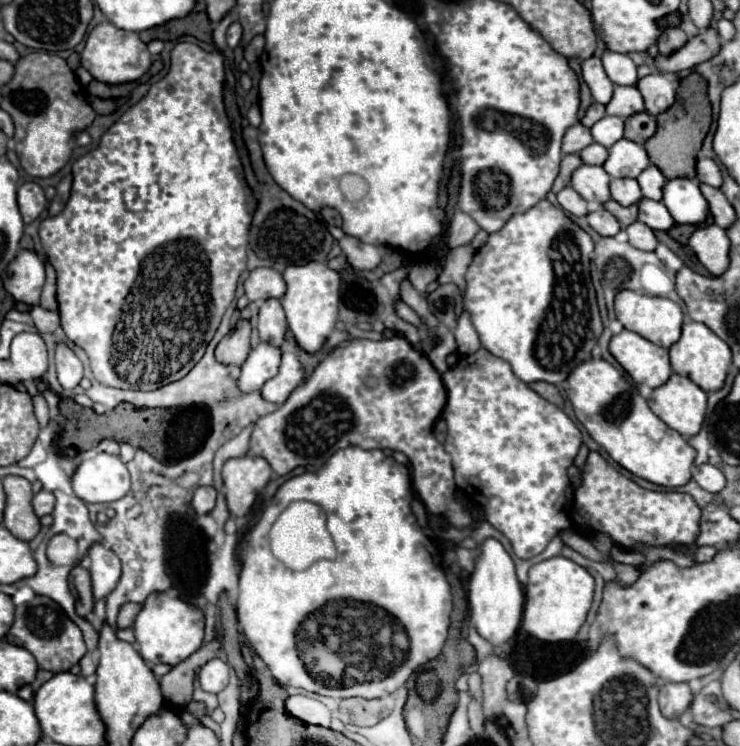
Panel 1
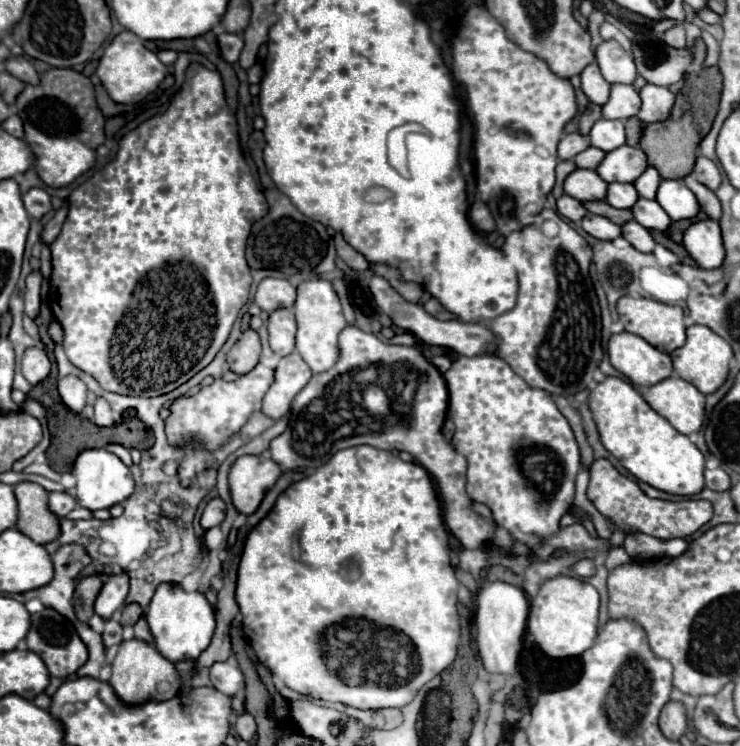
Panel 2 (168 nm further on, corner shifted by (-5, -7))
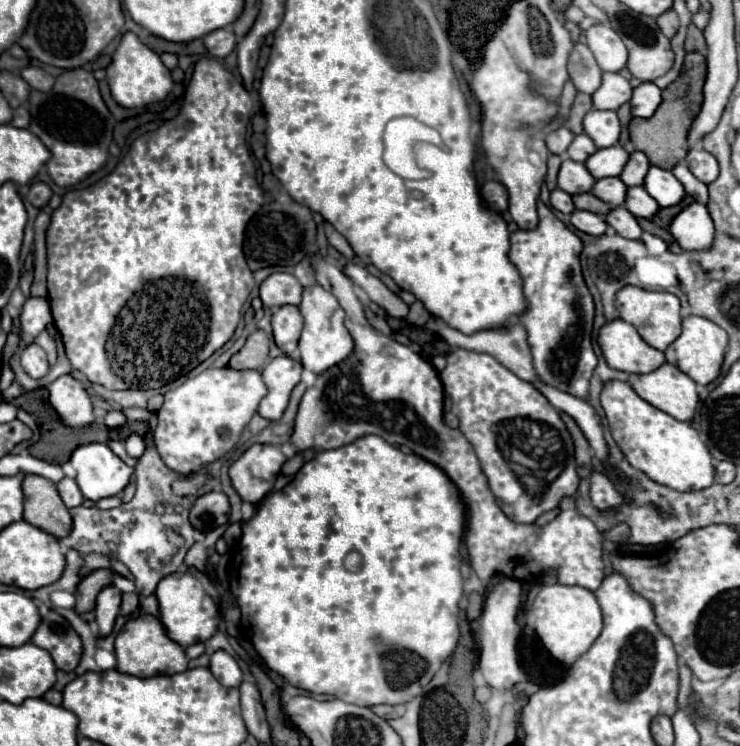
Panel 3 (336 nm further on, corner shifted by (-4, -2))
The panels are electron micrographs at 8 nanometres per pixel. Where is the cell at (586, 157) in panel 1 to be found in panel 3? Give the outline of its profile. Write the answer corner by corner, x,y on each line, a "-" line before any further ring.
575,135
573,143
569,145
567,149
567,155
573,159
573,161
585,161
589,155
593,155
597,151
595,143
587,137
587,135

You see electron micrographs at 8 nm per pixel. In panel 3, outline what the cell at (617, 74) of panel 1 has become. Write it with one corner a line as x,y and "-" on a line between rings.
607,23
589,27
585,37
601,71
621,71
627,65
627,47

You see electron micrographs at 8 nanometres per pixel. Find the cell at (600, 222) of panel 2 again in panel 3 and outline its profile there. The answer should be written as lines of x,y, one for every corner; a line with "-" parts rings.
575,209
571,213
571,225
589,235
603,235
607,229
607,223
603,217
595,215
591,211
579,211
579,209

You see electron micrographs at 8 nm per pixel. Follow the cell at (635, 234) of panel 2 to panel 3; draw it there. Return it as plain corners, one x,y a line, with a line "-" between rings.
623,205
611,209
607,213
605,221
607,221
607,225
611,225
625,239
641,239
641,235
643,235
643,229
639,227
637,219

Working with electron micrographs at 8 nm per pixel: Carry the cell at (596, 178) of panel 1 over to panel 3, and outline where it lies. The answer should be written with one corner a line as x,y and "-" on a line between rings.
565,159
561,163
559,177
557,177
559,189
567,191
569,195
587,193
587,191
591,191
593,183
595,183
595,179
593,179
593,175
589,175
589,171
583,163
577,163
577,161
571,161
571,159

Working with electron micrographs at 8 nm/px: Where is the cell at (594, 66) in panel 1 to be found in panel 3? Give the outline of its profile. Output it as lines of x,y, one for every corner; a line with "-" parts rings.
577,43
569,53
567,71
575,89
581,93
591,95
601,85
601,69
597,67
597,61
593,59
593,53
589,51
589,47
583,43

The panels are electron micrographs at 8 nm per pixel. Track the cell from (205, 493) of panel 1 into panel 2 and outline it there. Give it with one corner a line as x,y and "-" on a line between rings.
212,498
212,500
206,504
204,512
202,512
202,518
200,518
202,528
208,530
208,528
212,528
212,526
218,526
218,524
224,520
224,512
226,512
224,502
222,502
220,498

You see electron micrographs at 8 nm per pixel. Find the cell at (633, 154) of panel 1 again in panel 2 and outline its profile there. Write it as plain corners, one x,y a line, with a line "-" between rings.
628,144
606,154
596,172
606,182
634,182
648,168
646,154
642,148
632,148

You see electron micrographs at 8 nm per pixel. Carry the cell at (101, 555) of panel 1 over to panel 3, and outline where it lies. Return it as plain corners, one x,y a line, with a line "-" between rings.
113,585
105,587
99,597
97,597
97,625
99,625
99,637
107,637
113,631
115,617
119,615
119,605
121,605
121,591

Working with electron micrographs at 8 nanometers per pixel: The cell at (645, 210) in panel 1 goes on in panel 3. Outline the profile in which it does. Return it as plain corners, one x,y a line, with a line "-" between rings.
629,187
629,189
627,189
625,207
627,207
635,217
645,217
645,219
651,219
651,217
659,211
657,201
655,201
643,187

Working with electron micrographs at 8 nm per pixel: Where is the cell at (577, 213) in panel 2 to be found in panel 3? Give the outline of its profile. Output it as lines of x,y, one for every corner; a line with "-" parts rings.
553,189
551,191
551,207
557,209
557,211
567,211
567,213
575,211
571,195
565,193
565,191
561,191
561,189

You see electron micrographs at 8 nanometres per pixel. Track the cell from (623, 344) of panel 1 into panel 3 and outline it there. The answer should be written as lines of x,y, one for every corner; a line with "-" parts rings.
623,319
607,321
597,335
607,365
625,373
649,373
665,363
661,351
649,347
637,329

